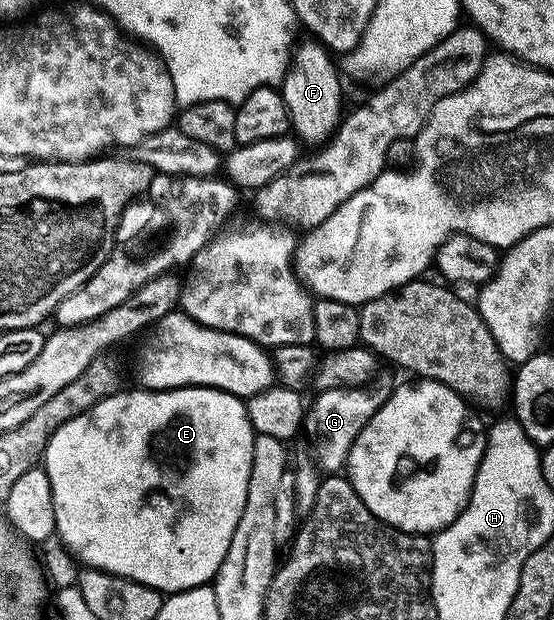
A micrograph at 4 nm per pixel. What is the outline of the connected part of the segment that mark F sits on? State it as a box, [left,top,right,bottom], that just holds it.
[280,41,343,145]

